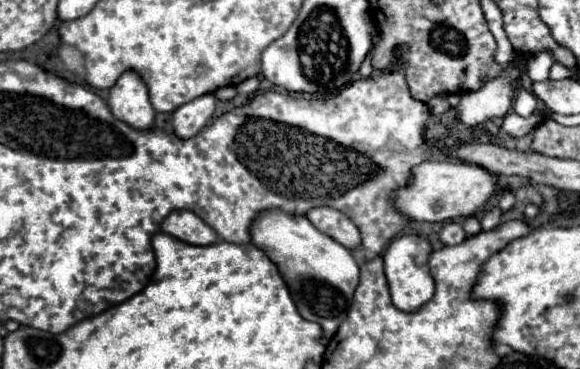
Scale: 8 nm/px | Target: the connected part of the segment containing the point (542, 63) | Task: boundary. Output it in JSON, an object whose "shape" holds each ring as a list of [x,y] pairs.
{"shape":[[[543,51],[539,55],[528,59],[527,75],[533,82],[545,81],[549,77],[549,71],[553,63],[552,53]]]}

